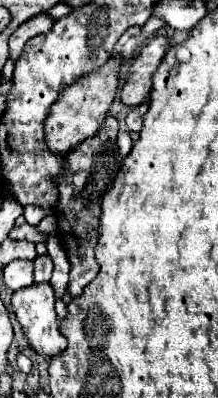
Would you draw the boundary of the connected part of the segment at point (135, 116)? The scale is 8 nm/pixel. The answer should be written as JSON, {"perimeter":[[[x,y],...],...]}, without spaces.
{"perimeter":[[[142,104],[142,106],[136,106],[136,108],[128,114],[126,124],[128,124],[128,128],[130,128],[132,132],[140,132],[140,130],[142,130],[142,118],[144,118],[144,112],[146,112],[146,106]]]}

